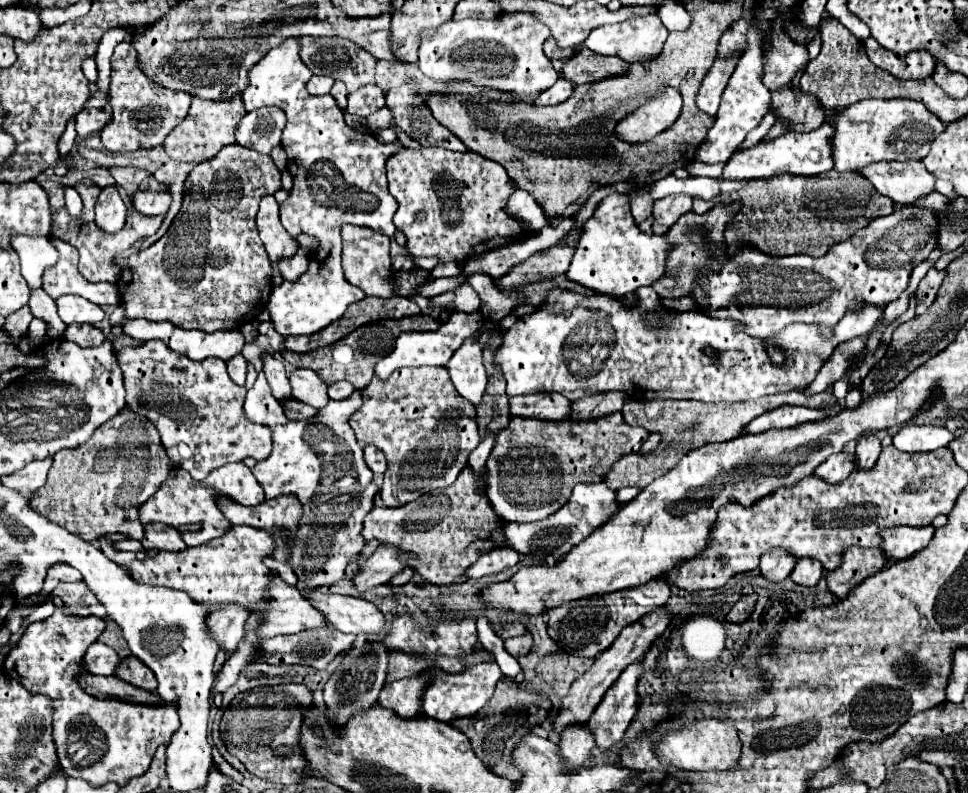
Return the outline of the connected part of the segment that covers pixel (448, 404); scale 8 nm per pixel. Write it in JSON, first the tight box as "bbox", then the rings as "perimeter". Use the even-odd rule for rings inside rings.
{"bbox":[350,368,478,508],"perimeter":[[[400,368],[400,370],[394,370],[394,372],[390,374],[390,378],[386,378],[386,380],[374,376],[372,382],[362,390],[362,402],[364,402],[364,404],[352,414],[350,426],[352,426],[352,430],[356,432],[356,440],[358,440],[358,442],[362,442],[362,444],[374,444],[378,450],[384,452],[384,456],[386,456],[386,460],[388,460],[388,470],[384,472],[384,484],[382,484],[382,490],[380,490],[380,496],[382,496],[384,506],[392,506],[392,508],[394,508],[394,506],[402,506],[404,502],[412,502],[412,500],[416,500],[418,496],[422,496],[424,492],[428,492],[428,490],[446,488],[446,486],[452,486],[452,484],[456,482],[460,470],[448,470],[448,464],[452,464],[452,466],[456,466],[456,468],[464,468],[464,466],[466,466],[468,460],[464,460],[464,458],[468,458],[468,456],[466,456],[468,448],[474,448],[474,446],[476,446],[476,440],[474,440],[472,444],[470,444],[470,440],[472,440],[472,436],[474,436],[478,430],[476,430],[476,412],[474,412],[472,408],[468,410],[468,400],[464,400],[464,398],[456,392],[456,388],[454,388],[454,384],[452,384],[450,374],[448,374],[446,368]]]}

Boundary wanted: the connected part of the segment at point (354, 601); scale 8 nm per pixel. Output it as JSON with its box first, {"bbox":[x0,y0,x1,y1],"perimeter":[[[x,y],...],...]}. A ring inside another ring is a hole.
{"bbox":[304,592,386,634],"perimeter":[[[304,592],[306,598],[328,618],[328,622],[340,632],[348,634],[378,634],[386,626],[386,618],[366,598],[358,596],[340,596],[340,594],[322,594],[322,592]]]}

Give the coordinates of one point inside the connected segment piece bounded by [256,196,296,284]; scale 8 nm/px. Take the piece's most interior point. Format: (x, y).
(279, 244)

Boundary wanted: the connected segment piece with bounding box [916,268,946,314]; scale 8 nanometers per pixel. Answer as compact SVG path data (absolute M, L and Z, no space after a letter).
M936 268L928 270L928 274L922 278L916 290L916 314L924 314L930 308L944 278L946 278L946 270L936 270Z

